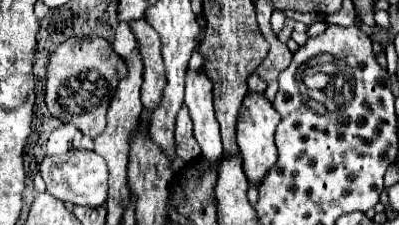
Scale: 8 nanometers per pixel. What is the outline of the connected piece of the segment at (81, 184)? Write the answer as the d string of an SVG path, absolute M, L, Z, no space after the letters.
M71 149L65 155L49 157L39 165L39 175L43 177L47 191L59 201L87 207L99 207L107 201L107 165L95 151Z

